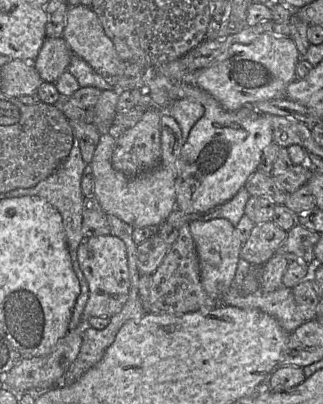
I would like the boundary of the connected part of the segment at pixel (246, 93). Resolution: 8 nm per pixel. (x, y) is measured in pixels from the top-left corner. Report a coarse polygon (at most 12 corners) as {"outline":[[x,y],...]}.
{"outline":[[290,36],[234,44],[196,73],[227,111],[286,98]]}

